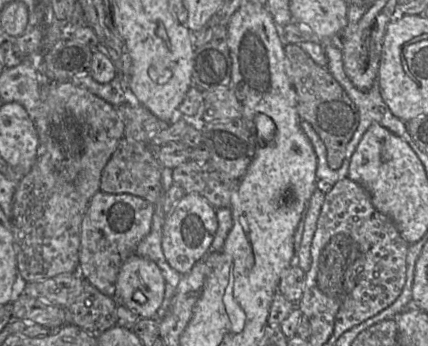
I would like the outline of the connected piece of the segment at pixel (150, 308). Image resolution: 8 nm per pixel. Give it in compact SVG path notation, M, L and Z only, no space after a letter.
M137 255L129 257L116 279L114 299L140 318L154 319L164 297L165 281L159 267Z

